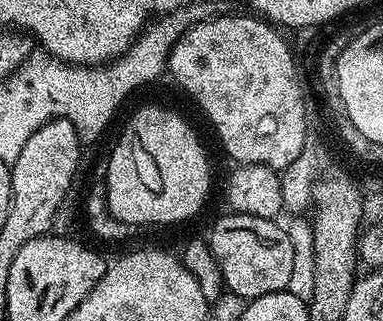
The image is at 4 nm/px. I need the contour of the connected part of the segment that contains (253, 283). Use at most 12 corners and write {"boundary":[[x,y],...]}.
{"boundary":[[225,212],[207,234],[226,290],[288,287],[293,249],[272,218]]}

